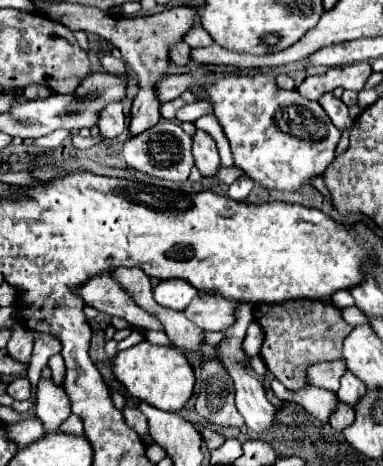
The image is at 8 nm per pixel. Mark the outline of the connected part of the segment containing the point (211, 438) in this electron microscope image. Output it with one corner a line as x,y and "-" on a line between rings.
202,428
204,430
204,440
206,440
206,446
208,446
208,450
216,450
216,448
220,448
220,444
224,444
224,436
222,434
218,434
218,432
214,432
212,428

